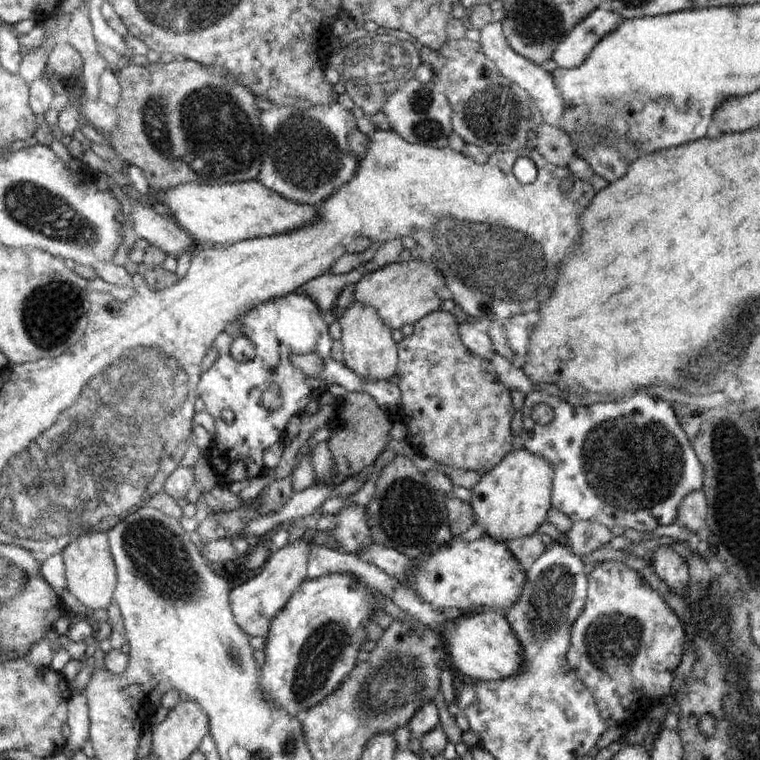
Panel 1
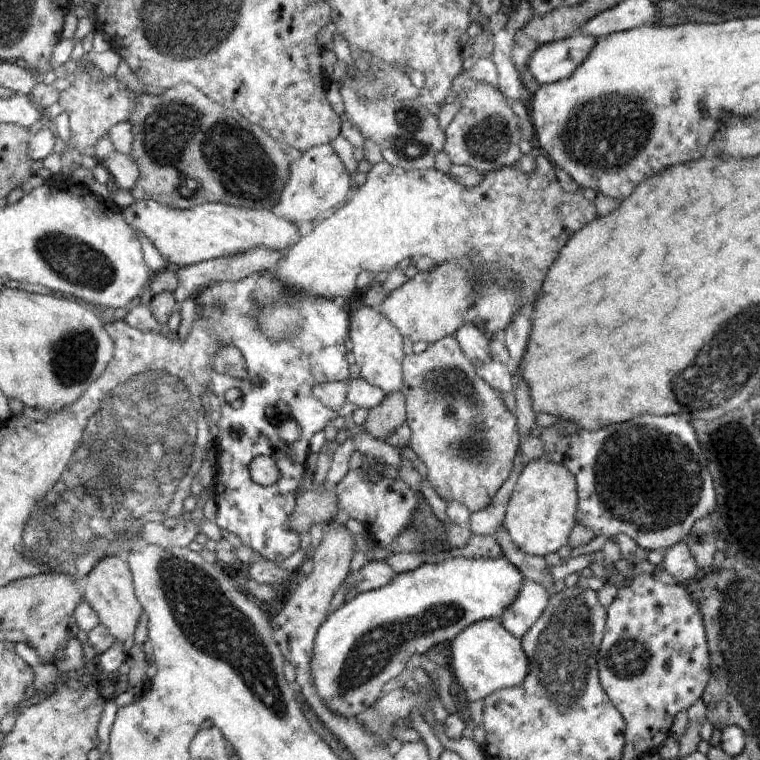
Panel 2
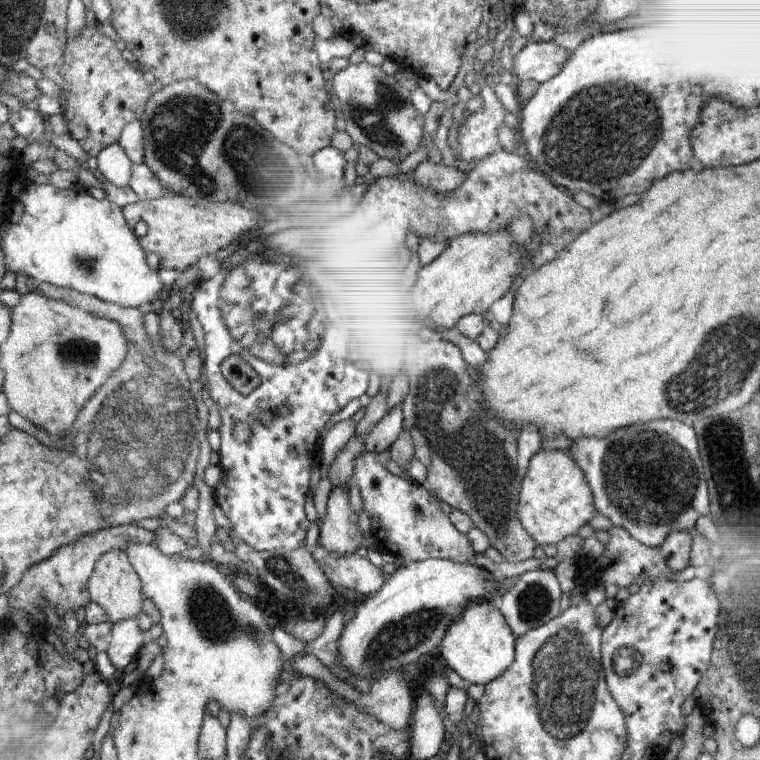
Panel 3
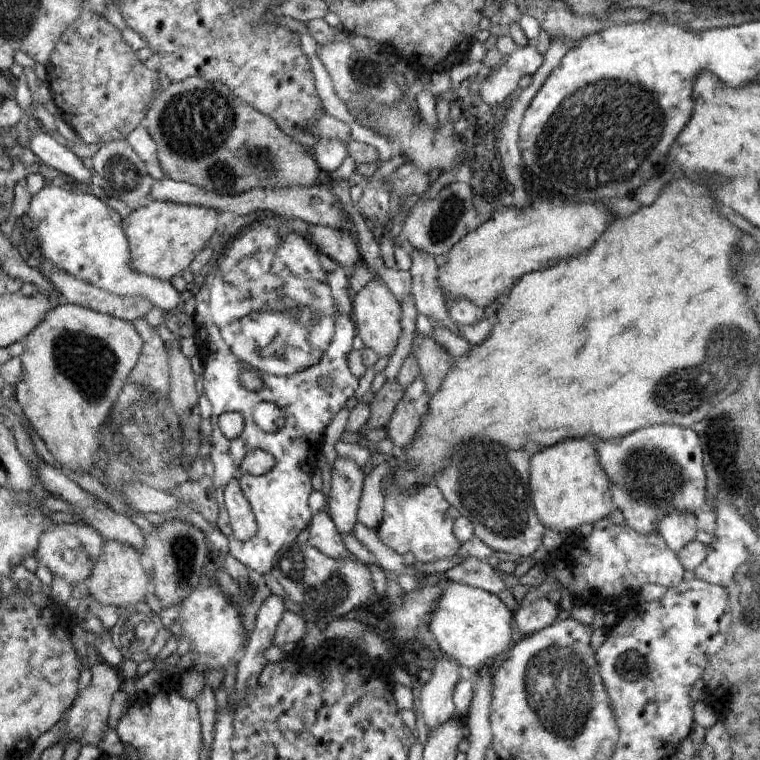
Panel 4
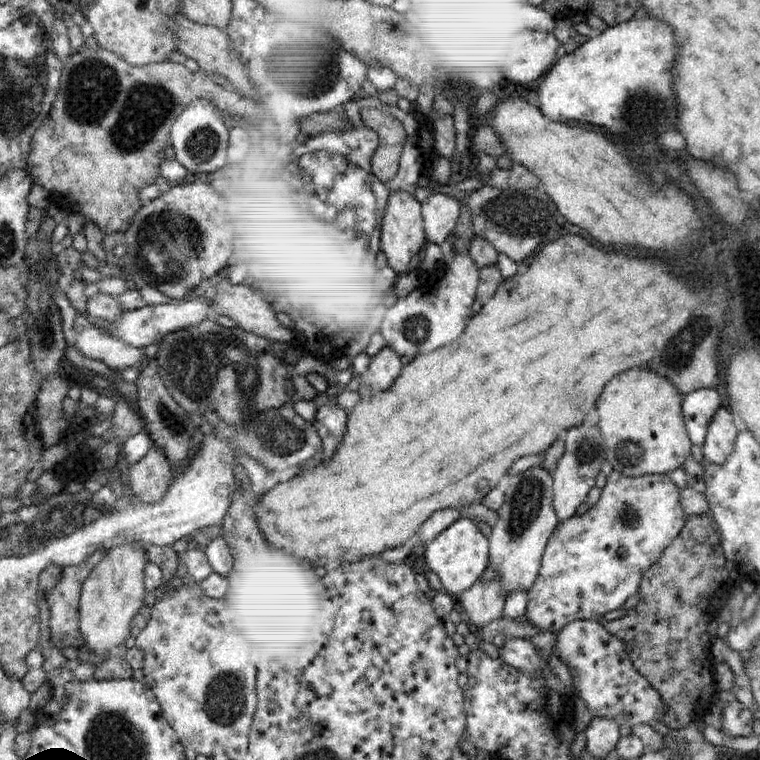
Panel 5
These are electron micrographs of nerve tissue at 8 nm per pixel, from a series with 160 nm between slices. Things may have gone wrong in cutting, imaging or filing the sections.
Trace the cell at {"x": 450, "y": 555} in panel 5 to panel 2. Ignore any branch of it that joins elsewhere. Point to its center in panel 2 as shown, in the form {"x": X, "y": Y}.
{"x": 485, "y": 659}

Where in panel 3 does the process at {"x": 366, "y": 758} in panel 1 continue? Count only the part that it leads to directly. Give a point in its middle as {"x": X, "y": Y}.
{"x": 429, "y": 734}

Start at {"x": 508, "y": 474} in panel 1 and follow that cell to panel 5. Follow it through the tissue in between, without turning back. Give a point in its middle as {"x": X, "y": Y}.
{"x": 641, "y": 418}

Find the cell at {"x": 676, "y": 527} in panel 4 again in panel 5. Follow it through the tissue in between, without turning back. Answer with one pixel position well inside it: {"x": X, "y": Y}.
{"x": 722, "y": 436}

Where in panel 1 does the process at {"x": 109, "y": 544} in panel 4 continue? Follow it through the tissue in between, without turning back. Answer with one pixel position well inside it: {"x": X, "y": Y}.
{"x": 90, "y": 575}

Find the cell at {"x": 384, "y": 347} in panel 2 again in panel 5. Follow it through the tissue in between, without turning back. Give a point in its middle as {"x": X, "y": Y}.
{"x": 403, "y": 229}

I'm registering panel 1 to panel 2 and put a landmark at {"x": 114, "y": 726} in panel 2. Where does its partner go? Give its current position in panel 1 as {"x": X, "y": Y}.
{"x": 90, "y": 690}

